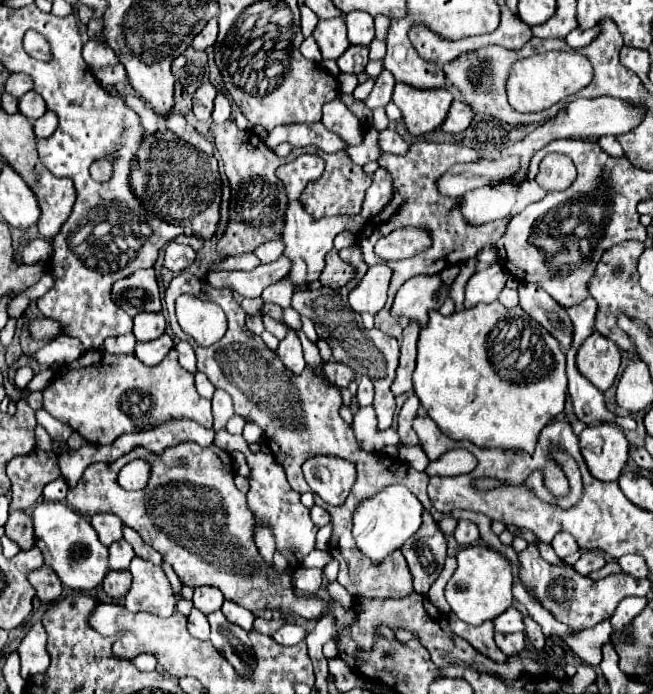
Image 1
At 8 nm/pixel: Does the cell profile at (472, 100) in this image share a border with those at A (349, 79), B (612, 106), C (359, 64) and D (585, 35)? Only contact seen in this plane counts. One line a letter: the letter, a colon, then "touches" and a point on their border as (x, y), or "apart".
A: apart
B: touches (554, 115)
C: apart
D: touches (567, 43)

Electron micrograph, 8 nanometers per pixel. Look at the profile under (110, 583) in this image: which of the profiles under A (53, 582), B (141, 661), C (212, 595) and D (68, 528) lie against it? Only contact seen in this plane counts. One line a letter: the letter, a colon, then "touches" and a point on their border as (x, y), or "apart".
A: apart
B: apart
C: apart
D: touches (104, 577)

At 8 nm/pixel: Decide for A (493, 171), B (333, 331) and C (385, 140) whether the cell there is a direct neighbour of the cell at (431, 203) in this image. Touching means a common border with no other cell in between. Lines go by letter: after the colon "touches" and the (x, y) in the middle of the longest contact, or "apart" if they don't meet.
A: touches (444, 171)
B: touches (386, 333)
C: touches (397, 154)

